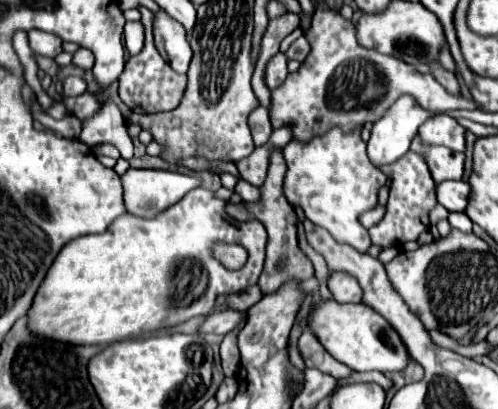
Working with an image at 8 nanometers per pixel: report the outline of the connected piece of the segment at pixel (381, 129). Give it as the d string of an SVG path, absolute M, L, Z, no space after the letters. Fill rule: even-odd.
M402 95L396 103L392 103L392 107L388 107L388 113L384 113L372 127L372 135L370 135L370 141L368 141L368 157L370 157L370 161L376 167L398 161L410 149L410 143L418 135L420 125L426 119L434 117L434 115L438 115L438 113L432 113L432 111L420 107L410 95Z

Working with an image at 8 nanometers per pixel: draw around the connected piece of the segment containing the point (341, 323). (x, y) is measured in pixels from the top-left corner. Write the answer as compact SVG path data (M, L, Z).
M334 299L322 301L310 317L310 327L316 331L320 343L332 353L334 359L350 367L352 371L380 371L380 373L398 373L404 371L410 355L404 343L400 341L398 331L372 307L358 303L336 303Z

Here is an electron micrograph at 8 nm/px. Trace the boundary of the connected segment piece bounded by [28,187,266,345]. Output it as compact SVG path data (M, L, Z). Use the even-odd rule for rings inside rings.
M198 187L152 219L124 213L104 233L84 235L64 245L34 297L34 303L28 311L28 323L36 335L60 339L64 343L108 345L128 337L138 337L140 333L158 331L168 323L168 319L172 319L172 325L176 325L198 315L208 315L214 309L218 295L244 291L246 287L258 283L264 265L264 247L266 231L260 221L252 219L246 223L246 227L230 223L226 215L226 201L218 199L214 191ZM214 243L244 245L248 251L246 265L238 271L226 269L212 255Z

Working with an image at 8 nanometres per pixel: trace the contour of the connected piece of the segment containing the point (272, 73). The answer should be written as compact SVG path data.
M278 53L270 59L266 67L266 85L276 89L280 87L280 83L284 83L286 77L288 77L288 57L284 53Z

